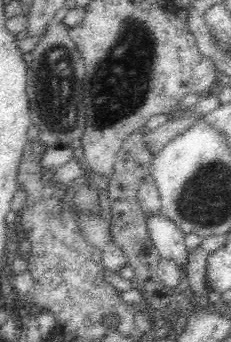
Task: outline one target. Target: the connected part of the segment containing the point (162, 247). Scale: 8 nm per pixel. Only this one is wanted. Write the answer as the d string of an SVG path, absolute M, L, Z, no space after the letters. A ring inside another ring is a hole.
M161 212L146 219L149 236L161 257L174 261L180 269L186 269L188 250L185 233Z

